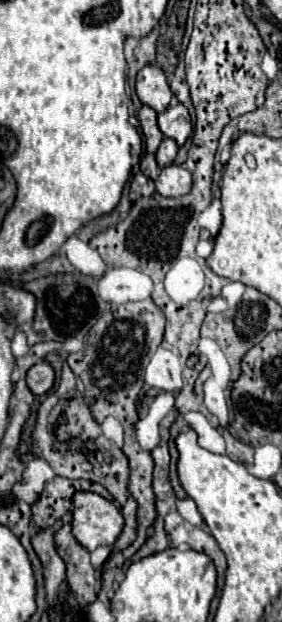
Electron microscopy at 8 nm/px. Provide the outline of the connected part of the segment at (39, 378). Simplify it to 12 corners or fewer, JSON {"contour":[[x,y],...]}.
{"contour":[[48,362],[34,364],[26,386],[34,396],[46,394],[54,384]]}

